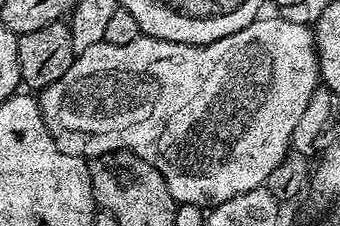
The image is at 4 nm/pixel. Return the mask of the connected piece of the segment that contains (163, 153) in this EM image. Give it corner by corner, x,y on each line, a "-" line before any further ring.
257,18
250,26
230,34
226,38
218,38
209,44
179,44
169,40
159,40
153,36
140,35
134,42
126,42
126,46
114,46
113,44
99,44
90,46
76,54
70,70
58,78
50,86
46,86
39,93
40,113
44,119
48,133
56,141
60,151
71,156
95,158
105,156
107,152
133,152
138,158
150,162
158,174
168,184
168,192
176,200
177,205
193,204
208,210
213,206
234,198
235,195
245,194
255,187
267,185
270,174
278,167
278,162
286,158
286,154
292,148
292,135
294,128
302,119
306,111
306,105
316,93
320,78
320,59
316,56
316,37
313,29
304,24
295,24
292,20
264,20

